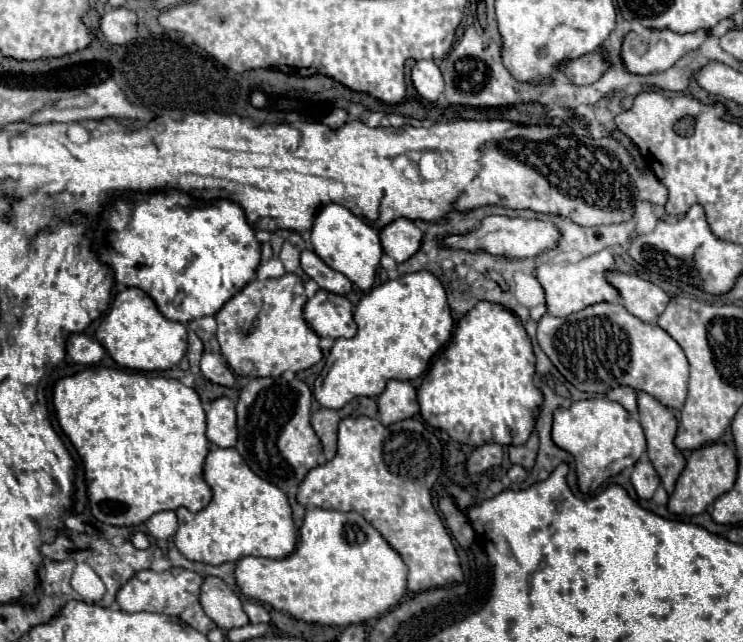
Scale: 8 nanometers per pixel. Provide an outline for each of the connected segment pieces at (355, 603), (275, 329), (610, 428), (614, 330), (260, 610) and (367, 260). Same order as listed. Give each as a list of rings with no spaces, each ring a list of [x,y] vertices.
[[[308,508],[304,522],[300,526],[298,546],[292,554],[282,560],[244,556],[234,564],[234,578],[238,590],[252,600],[270,604],[272,608],[294,616],[296,620],[324,624],[324,626],[348,626],[354,622],[364,622],[378,618],[390,608],[394,608],[406,592],[406,564],[400,554],[390,548],[390,544],[378,534],[378,530],[368,524],[356,512],[336,512],[322,508]]]
[[[284,274],[268,280],[258,278],[224,304],[216,314],[216,338],[222,358],[236,376],[282,376],[284,372],[312,368],[322,360],[320,336],[304,320],[306,300],[302,278],[296,274]]]
[[[590,398],[574,402],[566,410],[558,408],[554,412],[552,440],[558,448],[564,448],[574,456],[578,488],[582,494],[598,490],[608,478],[620,474],[628,466],[634,466],[646,452],[646,438],[640,422],[630,416],[618,402],[608,398]]]
[[[620,302],[592,304],[566,318],[544,314],[538,322],[538,342],[558,372],[578,390],[590,394],[606,394],[618,386],[630,386],[638,392],[654,396],[666,408],[680,408],[688,394],[688,360],[678,342],[658,324],[646,324],[634,318]]]
[[[246,602],[244,604],[244,612],[248,614],[250,618],[250,624],[260,624],[260,622],[270,622],[270,614],[264,606],[260,604],[252,604],[252,602]]]
[[[326,204],[316,214],[316,222],[312,228],[312,246],[314,252],[334,270],[348,276],[360,290],[370,290],[376,278],[376,270],[382,258],[380,236],[374,228],[364,224],[358,216],[354,216],[348,208],[340,204]]]

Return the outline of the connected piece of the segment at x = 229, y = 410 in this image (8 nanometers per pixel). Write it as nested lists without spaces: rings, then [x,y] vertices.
[[[218,398],[210,404],[208,418],[208,440],[220,448],[232,448],[236,444],[236,412],[230,398]]]

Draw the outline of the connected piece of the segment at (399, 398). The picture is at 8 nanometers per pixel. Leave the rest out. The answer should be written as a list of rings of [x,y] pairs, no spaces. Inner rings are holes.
[[[390,380],[386,390],[378,396],[378,420],[382,424],[394,424],[412,418],[420,412],[416,400],[416,388],[410,382]]]

